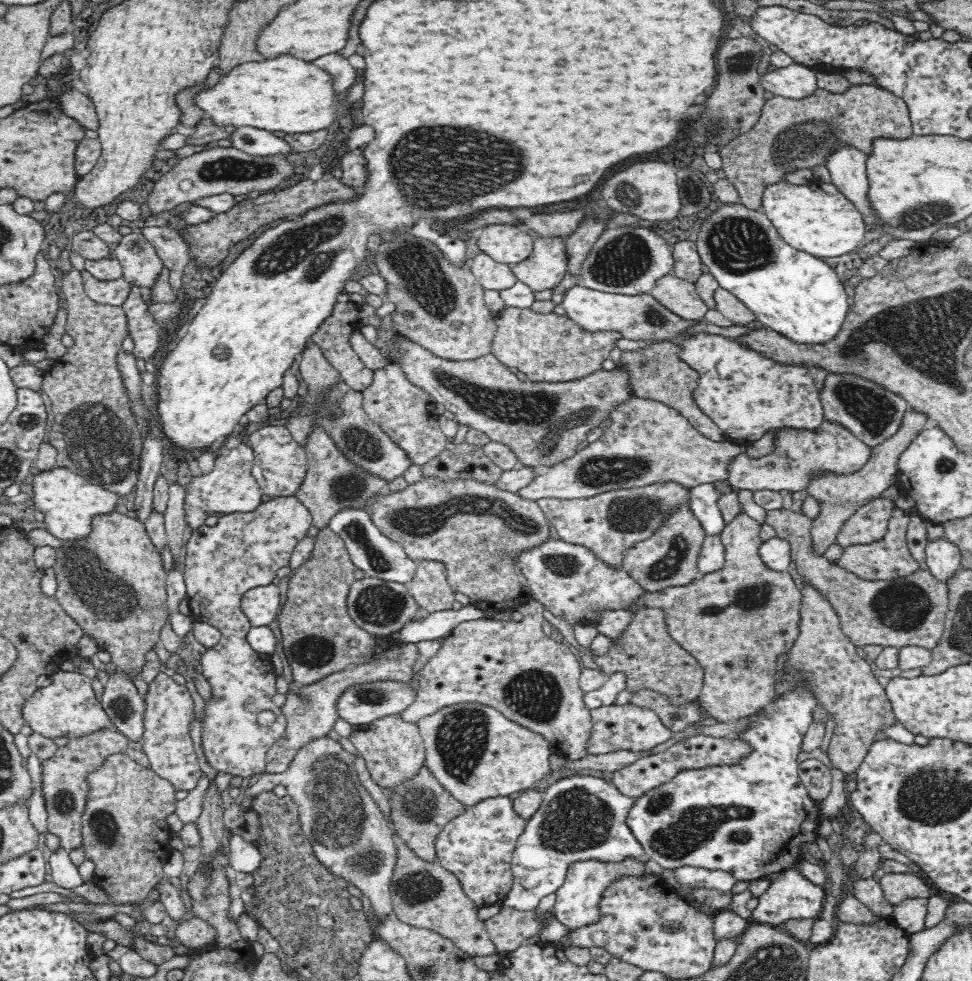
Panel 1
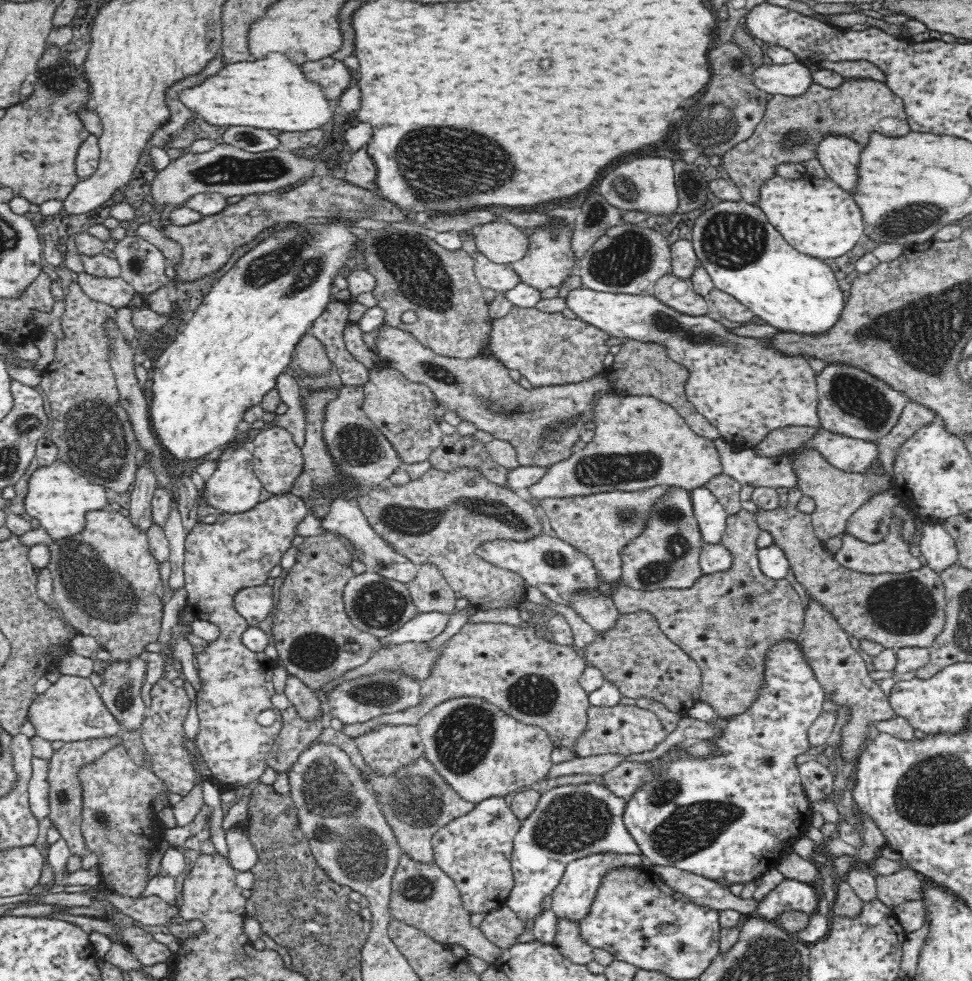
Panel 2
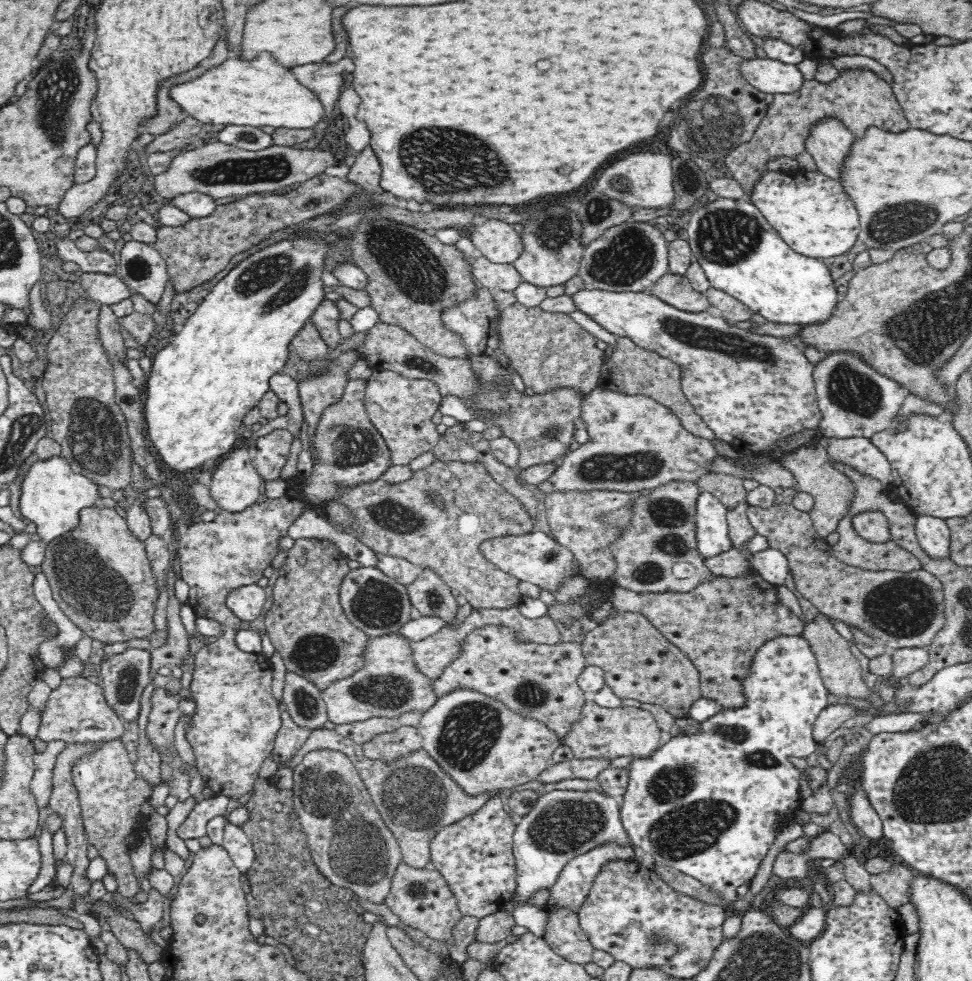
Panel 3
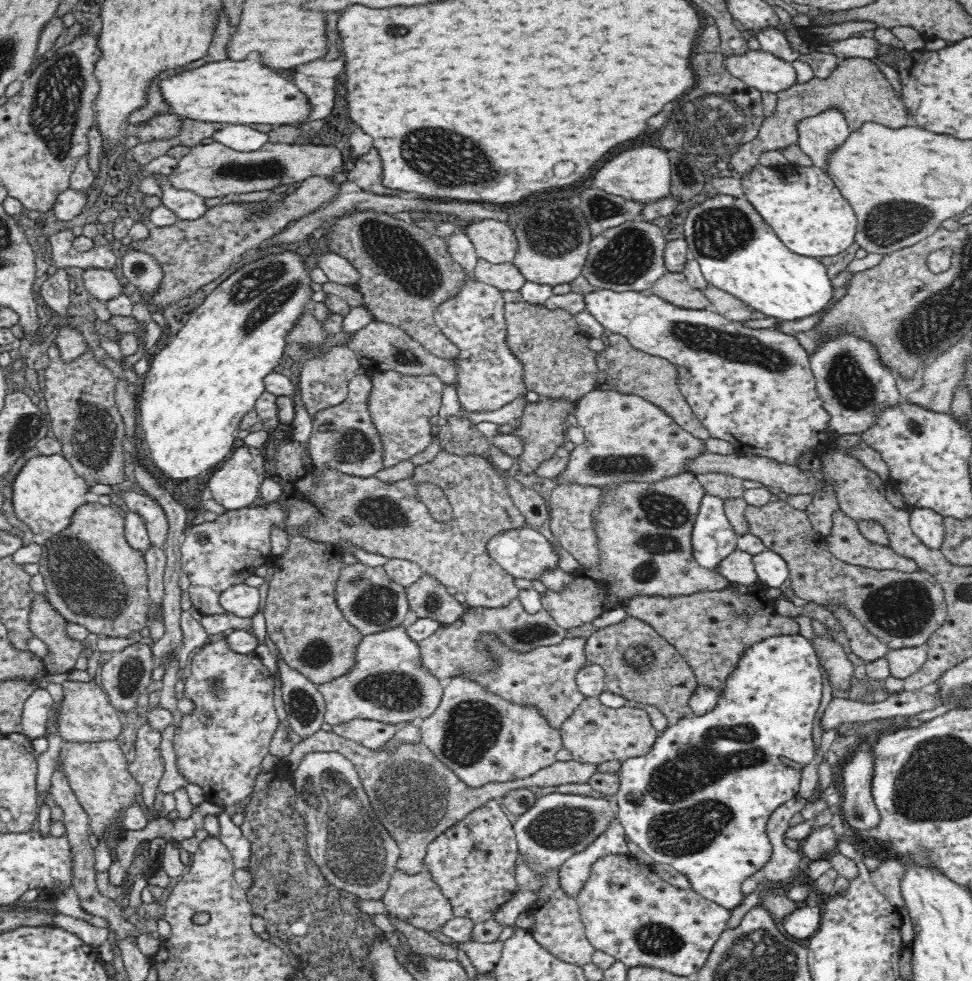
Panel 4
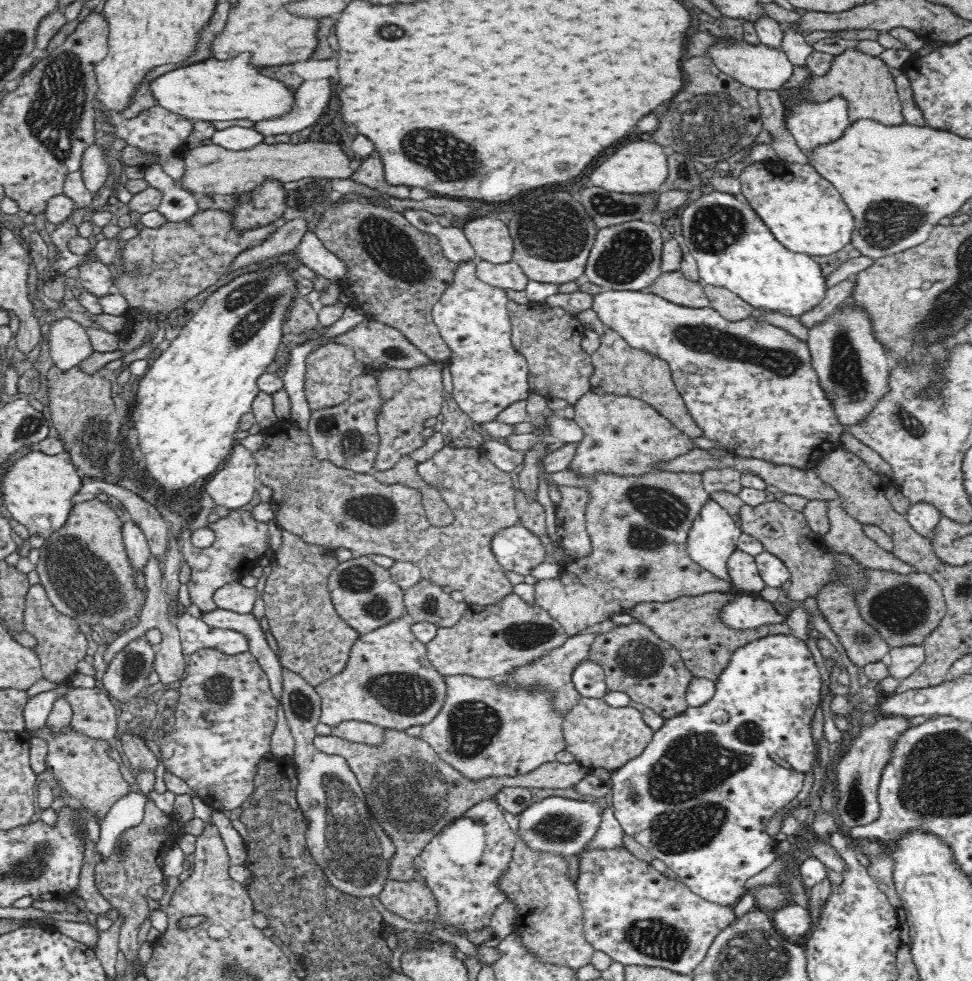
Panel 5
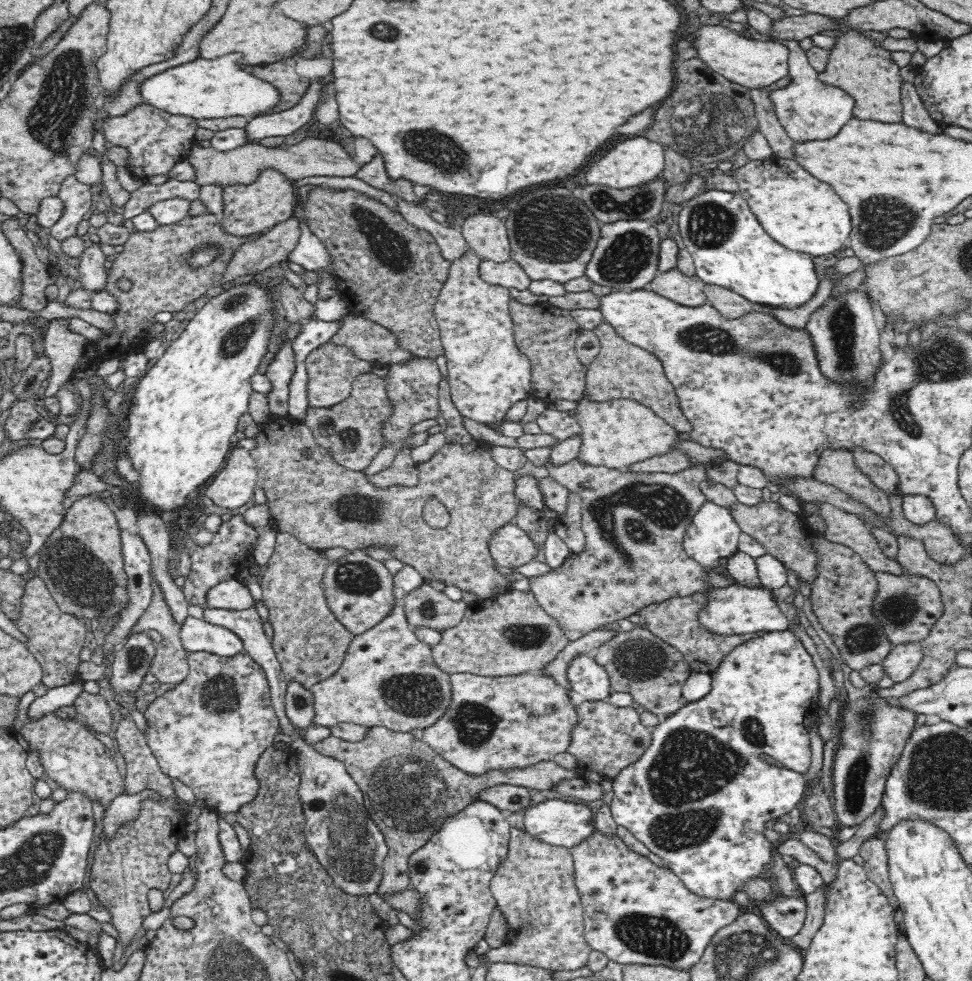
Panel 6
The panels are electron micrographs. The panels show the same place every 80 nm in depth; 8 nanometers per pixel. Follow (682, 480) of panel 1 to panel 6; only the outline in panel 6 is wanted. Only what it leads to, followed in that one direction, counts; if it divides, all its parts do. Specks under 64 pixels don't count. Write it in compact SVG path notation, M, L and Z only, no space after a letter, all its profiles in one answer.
M581 399L573 412L581 427L582 444L578 459L592 466L624 470L630 464L674 451L678 432L655 412L632 400L610 400L597 404Z

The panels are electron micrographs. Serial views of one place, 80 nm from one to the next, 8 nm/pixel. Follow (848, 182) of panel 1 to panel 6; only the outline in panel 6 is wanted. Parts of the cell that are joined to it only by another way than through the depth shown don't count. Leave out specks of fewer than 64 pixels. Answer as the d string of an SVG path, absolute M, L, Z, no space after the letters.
M783 42L790 49L788 75L791 81L785 87L769 91L768 98L774 105L776 118L792 140L826 140L836 136L844 124L852 120L856 102L844 89L819 79L819 72L809 63L798 43Z

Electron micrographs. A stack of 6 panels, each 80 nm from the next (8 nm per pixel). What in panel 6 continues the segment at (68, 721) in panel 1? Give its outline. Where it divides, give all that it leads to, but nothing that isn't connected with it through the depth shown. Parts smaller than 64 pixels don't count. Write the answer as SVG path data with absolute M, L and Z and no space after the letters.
M84 691L73 705L77 710L78 722L102 734L110 732L110 724L112 724L110 706L99 693L94 695Z

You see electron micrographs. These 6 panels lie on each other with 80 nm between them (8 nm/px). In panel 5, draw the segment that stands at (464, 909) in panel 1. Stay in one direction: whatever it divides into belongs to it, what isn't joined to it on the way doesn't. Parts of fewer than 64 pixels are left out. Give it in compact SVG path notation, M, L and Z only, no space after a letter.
M388 882L379 899L388 911L411 922L436 920L439 912L437 898L425 882Z

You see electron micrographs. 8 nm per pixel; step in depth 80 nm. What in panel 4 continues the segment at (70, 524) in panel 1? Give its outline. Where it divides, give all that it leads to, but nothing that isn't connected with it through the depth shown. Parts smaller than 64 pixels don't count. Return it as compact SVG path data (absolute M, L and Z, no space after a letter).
M58 454L30 458L16 474L11 487L14 514L30 527L34 535L33 542L40 546L71 524L75 511L86 502L86 494L90 490L90 486L76 474L68 460Z

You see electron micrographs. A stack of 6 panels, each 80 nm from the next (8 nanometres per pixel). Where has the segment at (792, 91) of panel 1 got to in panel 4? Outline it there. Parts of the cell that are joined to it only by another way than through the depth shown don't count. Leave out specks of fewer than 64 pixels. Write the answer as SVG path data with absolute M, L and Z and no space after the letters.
M762 48L724 56L727 71L757 91L774 94L796 84L796 71L791 62L770 55Z

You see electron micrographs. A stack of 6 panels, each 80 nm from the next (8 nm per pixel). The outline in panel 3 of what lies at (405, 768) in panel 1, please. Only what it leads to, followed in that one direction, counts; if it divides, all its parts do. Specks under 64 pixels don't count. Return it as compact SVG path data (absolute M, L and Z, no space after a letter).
M403 726L380 733L362 745L365 756L372 760L392 762L400 756L423 748L422 735L415 726Z

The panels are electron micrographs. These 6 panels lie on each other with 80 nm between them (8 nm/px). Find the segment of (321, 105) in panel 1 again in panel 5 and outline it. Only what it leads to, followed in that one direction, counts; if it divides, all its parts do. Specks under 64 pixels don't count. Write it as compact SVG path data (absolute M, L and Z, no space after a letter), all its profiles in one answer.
M244 53L235 57L234 60L206 59L188 66L180 66L176 70L154 78L148 89L150 89L152 97L156 99L158 106L193 121L252 120L252 122L260 122L260 120L270 120L274 116L286 114L294 106L296 96L292 96L292 93L286 88L286 85L282 84L282 81L272 80L268 76L258 74L254 64L250 63L250 58L251 56L248 53Z

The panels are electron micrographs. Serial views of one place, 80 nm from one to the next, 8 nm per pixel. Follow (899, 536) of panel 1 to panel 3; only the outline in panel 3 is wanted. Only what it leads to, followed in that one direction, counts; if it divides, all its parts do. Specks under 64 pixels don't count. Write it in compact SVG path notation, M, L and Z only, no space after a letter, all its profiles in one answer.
M850 515L839 521L838 542L830 546L831 553L841 562L865 570L910 572L921 568L920 561L892 540L872 543L862 539L853 528Z

